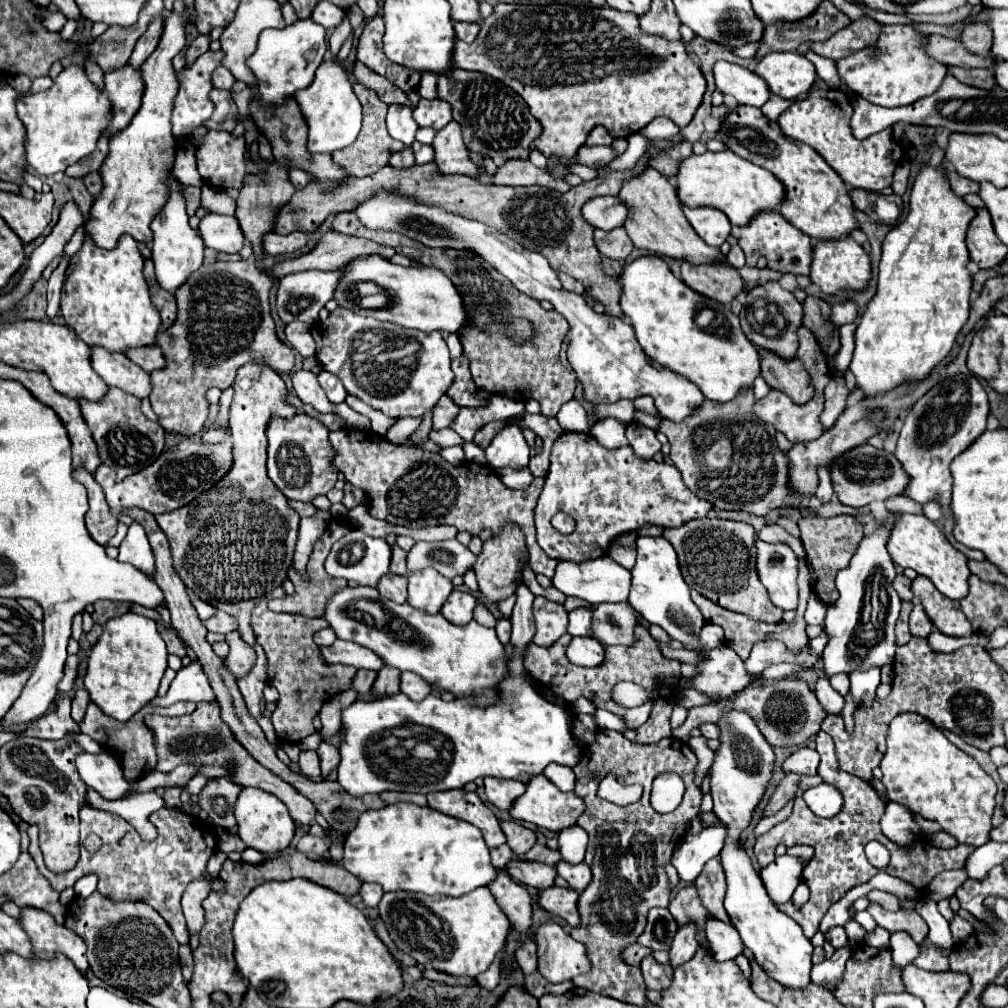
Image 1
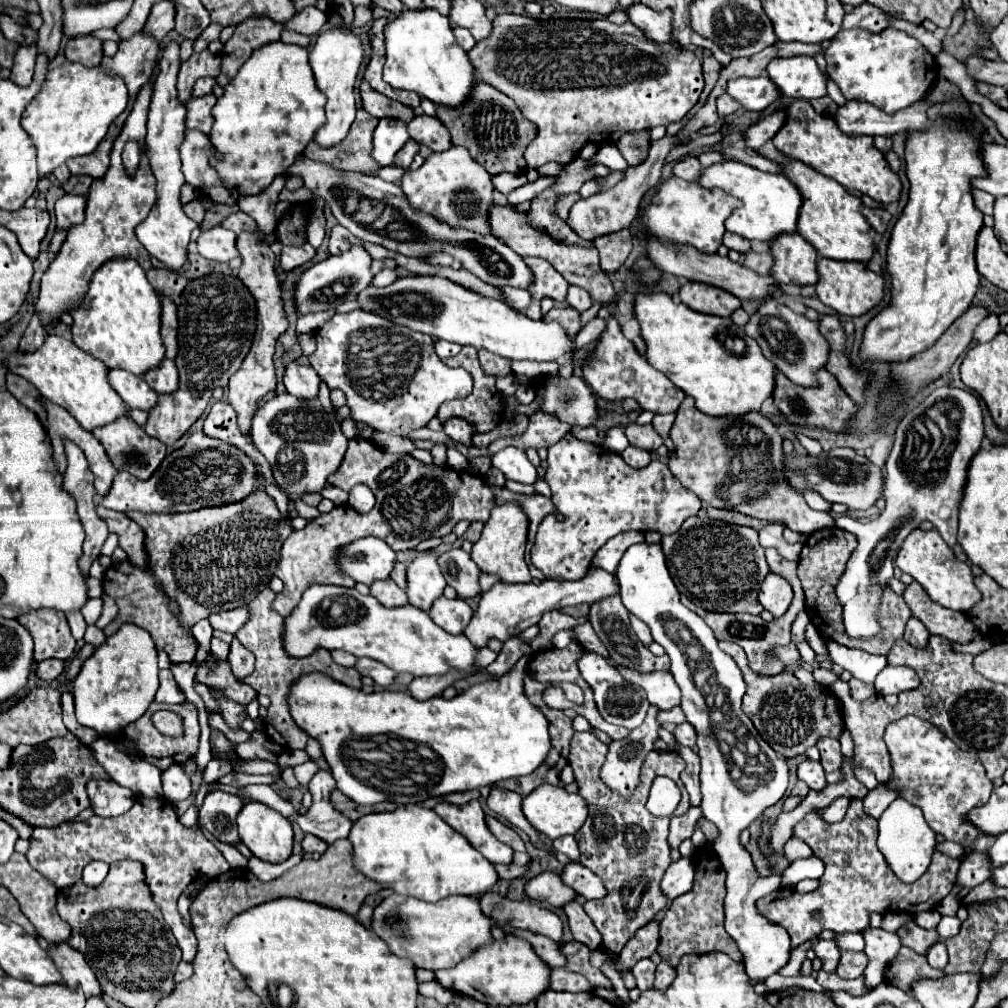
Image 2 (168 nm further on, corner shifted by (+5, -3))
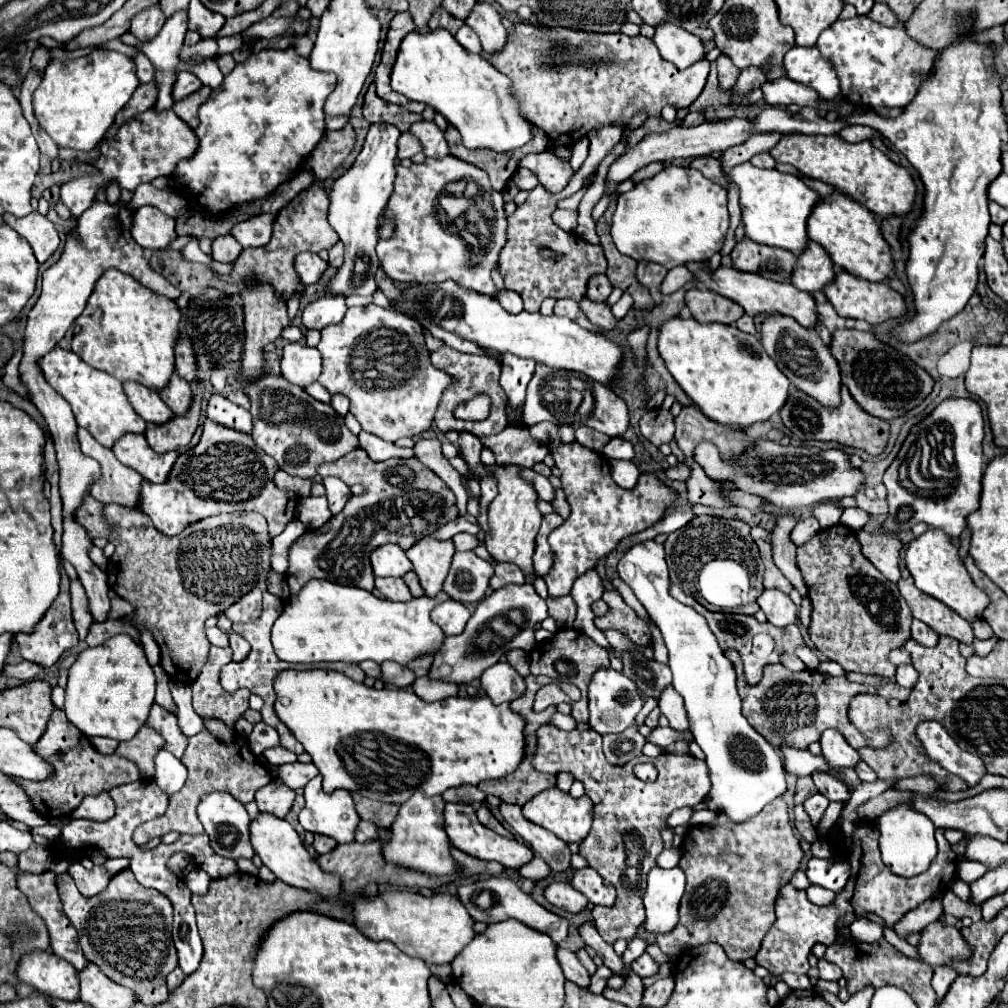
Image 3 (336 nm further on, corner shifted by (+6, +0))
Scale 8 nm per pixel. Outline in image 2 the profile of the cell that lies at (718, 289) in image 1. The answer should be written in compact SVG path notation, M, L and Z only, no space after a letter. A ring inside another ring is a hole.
M685 282L679 290L679 298L691 310L715 316L729 316L733 310L741 306L741 300L727 290L717 286L701 284L701 282Z

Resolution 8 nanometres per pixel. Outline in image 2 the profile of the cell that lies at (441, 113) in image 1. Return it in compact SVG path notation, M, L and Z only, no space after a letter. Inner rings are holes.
M415 116L407 124L407 130L415 142L429 146L433 152L443 152L451 146L449 130L445 130L445 124L437 116Z

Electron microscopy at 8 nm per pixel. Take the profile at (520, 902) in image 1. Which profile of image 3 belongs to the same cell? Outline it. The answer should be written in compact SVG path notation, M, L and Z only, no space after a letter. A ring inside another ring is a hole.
M558 949L556 957L558 957L560 965L562 965L562 971L564 971L566 979L572 981L572 983L576 983L576 985L582 987L582 989L588 989L588 985L590 985L590 975L588 975L588 971L582 967L582 963L578 961L578 957L576 957L572 951L568 951L568 949Z

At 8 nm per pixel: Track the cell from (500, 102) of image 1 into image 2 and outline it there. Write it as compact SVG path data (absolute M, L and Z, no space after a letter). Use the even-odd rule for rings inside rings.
M475 82L469 98L461 106L455 108L437 106L437 118L449 128L451 142L467 148L471 158L479 162L489 174L525 172L527 164L523 152L529 146L529 142L535 138L537 128L521 114L519 106L497 88L485 82Z

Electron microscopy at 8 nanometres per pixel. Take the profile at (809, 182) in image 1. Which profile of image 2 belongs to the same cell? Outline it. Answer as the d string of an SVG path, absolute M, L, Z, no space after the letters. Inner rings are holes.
M785 158L781 166L781 174L789 178L797 190L801 192L803 204L799 208L797 218L797 234L801 234L811 246L817 250L819 256L833 258L833 260L853 260L853 262L867 262L875 250L873 240L867 236L867 230L871 228L861 214L861 200L853 194L849 194L839 182L819 174L811 166Z

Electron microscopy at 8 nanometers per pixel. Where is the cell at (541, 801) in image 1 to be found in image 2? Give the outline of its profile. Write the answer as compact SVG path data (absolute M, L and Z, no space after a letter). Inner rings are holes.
M543 784L543 786L537 786L531 794L523 798L523 814L537 832L555 840L565 834L575 834L583 826L587 818L587 802L579 794L565 792L561 786Z

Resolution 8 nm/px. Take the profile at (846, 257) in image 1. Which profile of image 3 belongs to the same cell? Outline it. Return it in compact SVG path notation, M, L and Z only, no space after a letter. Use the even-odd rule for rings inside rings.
M838 271L832 285L828 285L824 289L824 295L834 305L836 313L840 317L864 319L870 325L878 325L878 323L884 323L884 321L890 321L890 319L898 319L898 317L908 313L904 297L900 293L896 293L892 287L888 287L886 283L868 283L866 279L856 279L854 275L848 275L846 271Z

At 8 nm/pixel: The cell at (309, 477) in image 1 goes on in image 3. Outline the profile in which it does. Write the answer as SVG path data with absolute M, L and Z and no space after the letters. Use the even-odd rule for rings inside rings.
M264 369L256 383L246 383L244 393L252 403L252 439L262 451L272 455L280 469L288 475L314 479L320 463L336 461L358 449L358 437L350 433L344 419L340 419L330 405L312 399L298 385L288 383L282 375L272 375L270 369Z

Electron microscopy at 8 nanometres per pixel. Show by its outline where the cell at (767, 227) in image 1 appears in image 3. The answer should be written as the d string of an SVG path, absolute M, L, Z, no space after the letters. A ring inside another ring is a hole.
M810 241L808 251L804 251L798 257L798 267L792 275L792 283L800 291L816 293L816 291L822 291L828 283L832 283L834 275L836 275L836 269L830 255L824 251L824 247Z

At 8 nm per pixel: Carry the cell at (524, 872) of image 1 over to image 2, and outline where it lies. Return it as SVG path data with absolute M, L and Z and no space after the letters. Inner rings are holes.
M543 872L525 884L525 896L535 902L547 902L553 908L559 908L575 898L575 890L565 886L557 874Z

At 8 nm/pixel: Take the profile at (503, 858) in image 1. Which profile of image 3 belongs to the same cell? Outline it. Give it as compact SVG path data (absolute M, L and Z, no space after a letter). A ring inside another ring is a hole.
M534 857L534 861L530 861L524 867L520 867L518 873L520 873L520 877L530 879L530 881L536 883L536 881L542 881L542 879L546 879L550 875L550 867L544 863L544 859Z

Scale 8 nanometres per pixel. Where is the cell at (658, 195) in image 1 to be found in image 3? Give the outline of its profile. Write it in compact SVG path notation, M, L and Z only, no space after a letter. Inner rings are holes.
M688 263L686 265L694 275L696 279L710 291L718 293L718 295L724 295L728 299L732 299L734 303L738 303L750 317L756 317L756 315L786 315L786 317L792 317L796 319L802 327L806 329L814 329L820 321L818 317L818 311L816 311L816 301L810 293L806 291L800 291L796 289L792 283L776 283L776 281L770 281L770 279L764 279L762 275L756 275L756 273L744 273L744 271L736 271L734 267L718 267L718 271L714 271L710 275L710 269L708 269L708 263Z

